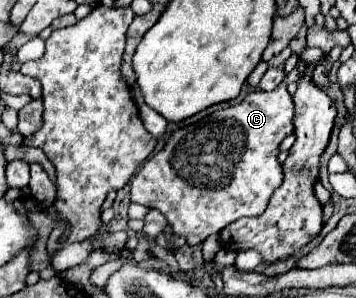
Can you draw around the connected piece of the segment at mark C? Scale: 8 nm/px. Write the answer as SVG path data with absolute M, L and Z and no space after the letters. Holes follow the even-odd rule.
M307 48L299 56L298 64L288 73L288 80L282 82L272 92L250 92L240 104L222 108L206 116L204 120L184 126L176 130L162 152L158 152L152 160L144 162L144 166L130 180L130 200L142 204L146 208L156 208L164 214L174 234L184 236L188 246L202 244L210 234L218 234L222 228L232 224L244 216L260 216L274 190L282 184L282 166L278 162L278 146L280 142L294 132L294 102L287 91L288 84L299 80L299 62L321 60L323 53L318 48ZM204 154L214 154L216 162L204 162Z

